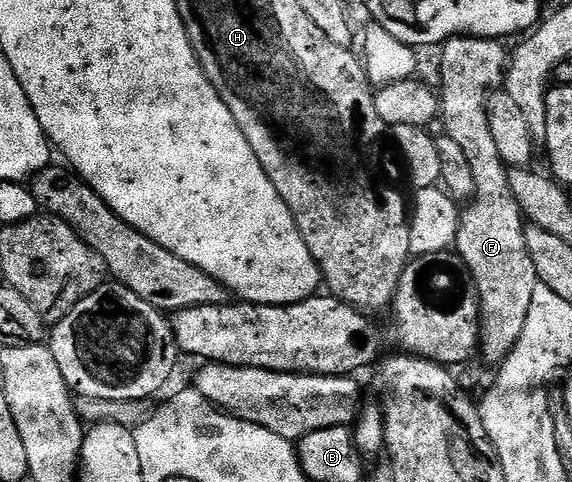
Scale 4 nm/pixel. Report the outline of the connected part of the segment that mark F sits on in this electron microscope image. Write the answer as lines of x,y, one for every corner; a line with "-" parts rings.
455,36
440,46
441,99
440,120
445,120
444,136
455,139
463,147
475,175
471,203
460,214
455,252
467,263
469,274
481,297
481,343
479,357
492,367
500,366
523,335
527,311
531,311
531,295
535,295
537,272
531,263
531,251
525,238
526,220
511,191
509,169
499,155
495,135
491,135
489,111
491,94
505,83
510,54
500,40
483,37

